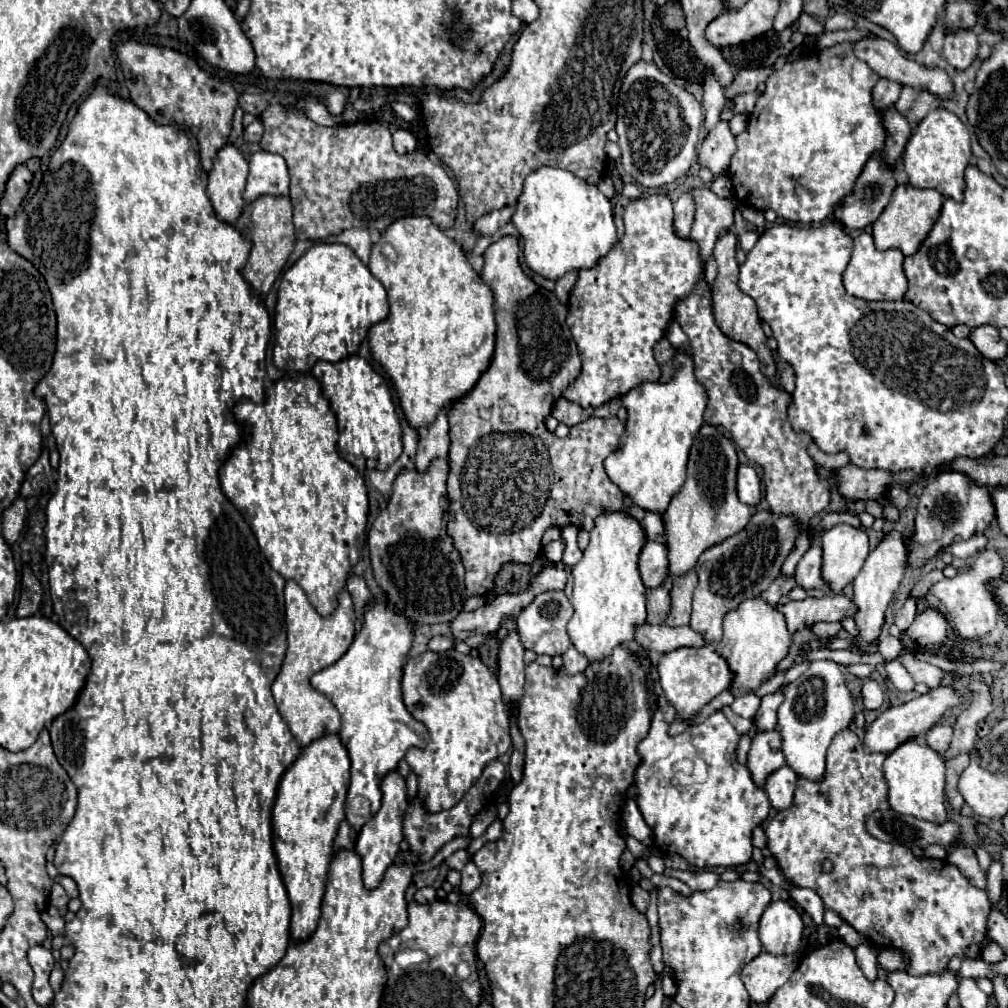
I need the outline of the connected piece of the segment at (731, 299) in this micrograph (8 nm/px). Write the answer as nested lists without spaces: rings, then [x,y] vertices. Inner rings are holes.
[[[726,232],[722,234],[718,240],[716,240],[716,246],[714,246],[714,260],[718,264],[718,276],[716,276],[716,282],[714,282],[714,288],[712,288],[712,306],[714,306],[714,318],[716,318],[716,324],[720,326],[720,330],[724,334],[728,334],[728,338],[732,340],[740,340],[744,344],[748,344],[760,358],[760,370],[764,376],[772,378],[776,374],[776,366],[774,366],[774,358],[772,358],[772,352],[768,350],[766,346],[766,336],[764,336],[764,330],[760,326],[760,318],[758,318],[758,310],[756,310],[756,302],[744,294],[740,288],[738,288],[738,262],[734,258],[736,254],[736,244],[738,244],[738,238],[732,234],[732,232]]]

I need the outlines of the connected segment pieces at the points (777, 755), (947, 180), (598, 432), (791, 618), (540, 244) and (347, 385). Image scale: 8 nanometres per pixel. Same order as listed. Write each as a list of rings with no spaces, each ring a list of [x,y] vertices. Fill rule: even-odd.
[[[778,728],[772,732],[762,732],[752,738],[752,748],[748,752],[748,770],[752,774],[752,780],[756,786],[764,786],[766,778],[776,772],[780,766],[784,766],[784,754],[782,754],[782,738]]]
[[[936,108],[928,112],[912,132],[904,150],[904,170],[914,188],[934,188],[942,196],[962,202],[964,170],[970,158],[972,158],[972,152],[970,152],[968,128],[960,122],[960,118],[954,112],[946,108]]]
[[[504,236],[490,244],[484,252],[482,280],[494,292],[496,310],[496,352],[490,368],[482,374],[478,384],[448,412],[450,424],[450,476],[448,476],[448,500],[450,518],[448,534],[460,552],[462,566],[466,568],[464,584],[468,596],[484,596],[494,586],[494,576],[506,562],[532,564],[542,548],[540,540],[550,526],[574,524],[584,530],[592,530],[600,514],[620,510],[624,506],[624,494],[604,472],[604,458],[618,448],[618,440],[624,432],[620,418],[591,416],[571,427],[566,438],[558,438],[546,428],[546,418],[552,412],[554,400],[574,382],[580,374],[580,356],[566,326],[568,308],[556,300],[556,296],[536,286],[520,268],[518,262],[518,238]]]
[[[828,594],[824,598],[804,598],[800,602],[790,600],[784,606],[776,606],[786,618],[788,630],[794,634],[814,622],[840,622],[846,616],[854,616],[854,602],[842,594]]]
[[[542,166],[524,180],[512,216],[522,242],[524,260],[534,274],[558,280],[566,272],[592,268],[618,242],[612,204],[602,192],[568,170]]]
[[[358,354],[340,362],[318,362],[322,368],[322,394],[338,418],[338,452],[352,466],[386,470],[402,452],[402,430],[386,380]]]

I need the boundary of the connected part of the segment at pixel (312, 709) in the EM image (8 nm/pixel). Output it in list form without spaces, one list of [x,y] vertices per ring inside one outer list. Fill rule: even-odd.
[[[288,580],[284,588],[285,616],[287,628],[286,658],[282,662],[282,668],[272,684],[272,694],[278,706],[280,716],[288,724],[294,740],[300,748],[308,746],[310,742],[326,736],[326,734],[338,734],[340,730],[340,714],[334,708],[334,704],[323,694],[316,692],[310,684],[312,674],[320,672],[322,668],[334,664],[338,658],[342,658],[348,650],[348,646],[354,640],[354,606],[352,596],[348,590],[342,590],[338,596],[338,608],[328,618],[322,618],[312,604],[308,602],[304,590],[294,582]]]

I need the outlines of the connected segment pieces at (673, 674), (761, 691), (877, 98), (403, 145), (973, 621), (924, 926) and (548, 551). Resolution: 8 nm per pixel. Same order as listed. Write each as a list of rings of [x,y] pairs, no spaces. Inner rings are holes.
[[[678,648],[658,658],[658,676],[666,700],[676,708],[676,720],[690,722],[722,690],[730,686],[732,672],[722,656],[708,648]]]
[[[786,671],[779,672],[773,676],[768,682],[764,682],[754,694],[763,697],[767,694],[774,693],[783,684]]]
[[[880,80],[874,88],[872,88],[872,104],[876,106],[876,110],[886,110],[890,106],[896,104],[898,96],[900,96],[900,84],[898,82],[890,82],[890,80]]]
[[[396,130],[392,136],[392,142],[398,154],[408,154],[416,150],[416,138],[408,130]]]
[[[994,550],[988,552],[980,552],[976,558],[976,564],[970,568],[968,574],[960,572],[954,578],[944,578],[940,582],[934,584],[934,598],[942,604],[940,610],[944,610],[942,614],[946,616],[948,624],[958,630],[960,634],[964,634],[964,640],[976,640],[982,638],[984,634],[988,634],[990,630],[996,628],[996,620],[1000,614],[1000,606],[988,586],[992,576],[1000,576],[1004,570],[1004,562],[1000,556],[996,556]]]
[[[842,730],[828,746],[824,780],[812,782],[800,778],[794,792],[794,804],[768,820],[764,832],[778,868],[794,886],[816,890],[822,896],[824,906],[842,916],[842,920],[852,924],[860,934],[868,936],[870,944],[904,950],[910,956],[906,972],[924,976],[944,970],[952,956],[976,958],[980,954],[986,936],[990,900],[988,894],[972,886],[954,864],[950,866],[946,860],[916,858],[910,848],[880,842],[868,834],[866,818],[876,810],[890,808],[888,784],[882,774],[884,758],[884,754],[866,754],[860,738],[852,730]],[[826,858],[834,864],[832,872],[822,872],[822,862]]]
[[[560,536],[558,540],[554,540],[554,542],[550,542],[550,544],[544,548],[544,556],[546,556],[546,560],[550,560],[550,562],[562,560],[562,552],[564,552],[564,538],[562,538],[562,536]]]

